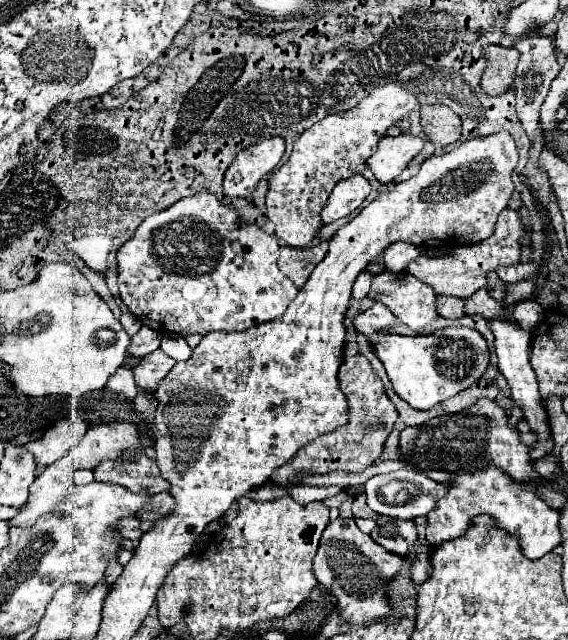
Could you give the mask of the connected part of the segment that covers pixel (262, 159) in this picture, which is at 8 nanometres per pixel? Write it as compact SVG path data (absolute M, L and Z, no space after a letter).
M271 137L245 147L225 171L223 189L229 197L251 197L259 179L271 173L285 153L285 141Z

